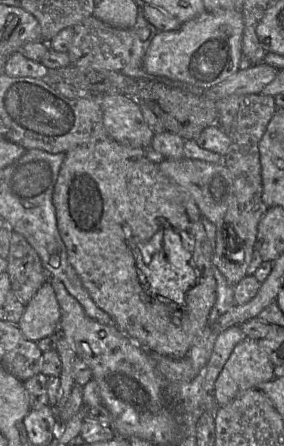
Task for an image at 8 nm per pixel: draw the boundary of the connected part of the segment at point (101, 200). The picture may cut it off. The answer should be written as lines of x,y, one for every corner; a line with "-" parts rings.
108,137
78,146
65,153
54,187
53,205
68,261
95,304
112,318
120,331
153,356
168,356
177,359
186,357
197,338
209,324
209,314
217,297
216,280
212,270
213,250
202,223
202,214
190,193
165,176
160,171
158,164
146,157
144,148
130,147

